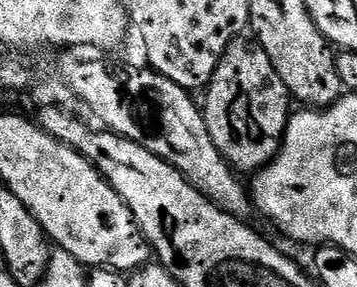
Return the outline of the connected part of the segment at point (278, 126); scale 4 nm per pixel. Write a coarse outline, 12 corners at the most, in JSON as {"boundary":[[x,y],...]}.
{"boundary":[[233,41],[204,90],[208,135],[250,175],[292,98],[261,45]]}

